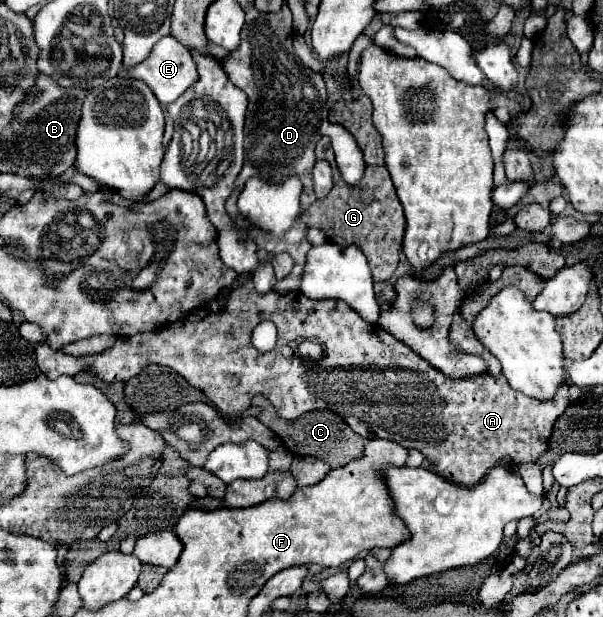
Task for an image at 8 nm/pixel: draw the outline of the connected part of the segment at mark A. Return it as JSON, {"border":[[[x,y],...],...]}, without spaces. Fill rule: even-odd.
{"border":[[[252,282],[236,286],[220,312],[208,314],[198,322],[178,320],[172,326],[156,332],[136,334],[132,338],[122,336],[108,350],[78,358],[88,364],[88,372],[104,382],[126,382],[142,372],[150,360],[162,366],[170,366],[180,372],[190,386],[202,390],[214,402],[218,412],[228,420],[248,410],[256,394],[264,394],[276,406],[278,414],[286,420],[294,420],[310,410],[320,408],[336,412],[354,432],[370,440],[386,438],[404,448],[416,448],[436,468],[436,474],[460,486],[478,484],[488,474],[488,470],[504,458],[510,458],[516,464],[536,462],[538,456],[546,452],[552,424],[570,404],[568,384],[562,384],[554,398],[536,400],[512,390],[504,374],[500,374],[498,378],[490,374],[478,374],[462,380],[450,378],[430,362],[420,358],[416,352],[412,352],[408,346],[404,346],[400,340],[390,336],[378,324],[364,322],[342,300],[310,300],[302,292],[278,294],[274,290],[260,296],[256,294]],[[262,320],[270,320],[278,328],[278,346],[266,354],[258,352],[250,342],[252,330]],[[302,340],[318,342],[324,348],[324,358],[316,364],[302,362],[296,356],[296,346]]]}

